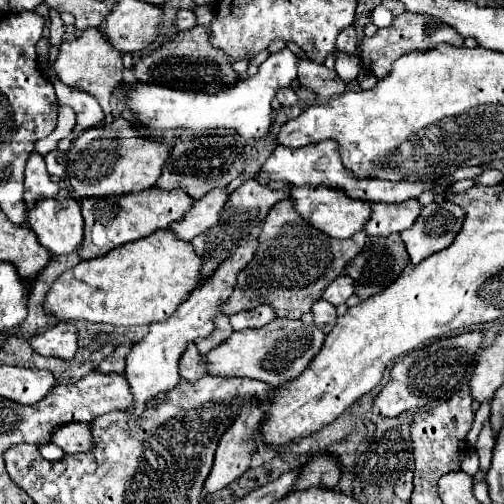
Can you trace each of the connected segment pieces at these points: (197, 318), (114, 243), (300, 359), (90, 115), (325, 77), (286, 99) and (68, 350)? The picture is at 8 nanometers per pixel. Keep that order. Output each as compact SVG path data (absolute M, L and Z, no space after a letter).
M255 235L243 239L241 245L233 251L233 255L213 273L213 277L207 283L197 287L189 295L189 299L185 303L181 303L181 307L177 307L177 311L165 323L151 323L149 333L131 347L123 375L131 387L133 403L125 409L125 413L129 413L133 417L141 417L143 411L147 409L147 403L151 399L155 399L157 393L167 393L179 383L179 379L181 379L179 377L179 357L183 355L187 343L195 341L197 337L211 335L213 325L215 325L213 317L215 317L215 313L221 311L219 309L221 303L233 293L235 277L251 261L253 251L257 251Z
M155 187L147 191L139 191L139 193L119 195L119 197L83 199L81 209L83 209L83 219L85 219L85 237L77 253L81 255L81 259L101 257L119 245L147 237L159 229L167 229L173 221L179 221L187 213L191 203L193 199L183 189L161 191Z
M273 319L267 327L235 331L221 347L203 355L205 373L211 377L249 377L265 381L271 387L281 387L301 375L313 357L319 353L325 335L315 325L301 325L301 321Z
M55 81L53 87L57 91L59 105L73 107L73 111L77 115L77 127L89 129L89 127L95 127L95 123L101 123L105 119L101 105L89 93L83 93L83 91L71 89L71 87L67 89L67 85L63 85L59 81Z
M301 59L299 67L299 83L303 87L309 87L313 89L319 99L329 99L329 97L335 97L335 95L341 95L345 91L345 81L339 79L339 75L331 69L327 69L325 65L317 65L309 59Z
M285 87L285 89L279 89L279 91L277 91L277 101L279 101L282 106L293 106L298 100L295 91L293 91L291 87Z
M59 323L53 329L41 331L39 335L31 337L31 347L45 357L59 357L59 359L73 359L77 353L77 327L71 323Z

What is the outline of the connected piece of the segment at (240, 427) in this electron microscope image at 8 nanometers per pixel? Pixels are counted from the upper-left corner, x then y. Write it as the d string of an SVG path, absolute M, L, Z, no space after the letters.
M249 401L249 403L241 409L237 421L227 429L227 433L225 433L225 435L221 437L221 441L219 441L219 447L217 447L217 451L215 451L215 463L213 463L213 467L211 467L209 477L205 479L205 493L203 493L203 497L207 497L207 495L211 495L211 493L215 493L215 491L219 491L219 489L223 489L223 487L227 487L231 481L235 481L237 477L241 477L241 475L249 469L251 455L253 455L255 449L257 449L257 427L259 427L261 417L263 417L263 409L261 409L261 405L255 403L255 401Z

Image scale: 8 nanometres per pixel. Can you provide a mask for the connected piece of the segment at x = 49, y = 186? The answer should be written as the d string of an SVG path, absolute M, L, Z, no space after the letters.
M33 153L25 169L25 201L33 203L41 195L57 195L59 187L49 179L45 169L45 159L39 153Z

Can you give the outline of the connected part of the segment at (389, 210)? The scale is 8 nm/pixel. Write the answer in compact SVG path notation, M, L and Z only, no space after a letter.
M407 199L405 203L373 203L373 219L365 223L365 233L369 237L387 237L391 233L401 233L411 227L417 219L421 205L417 199Z

